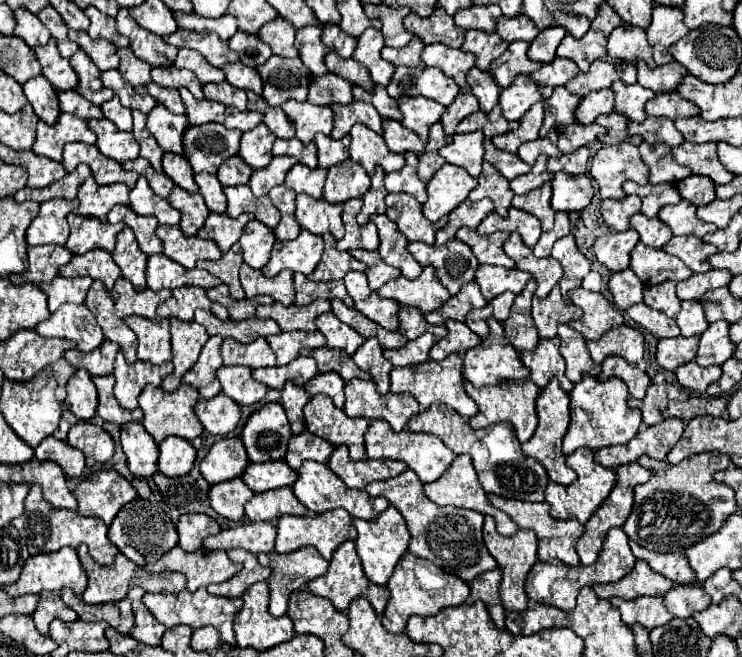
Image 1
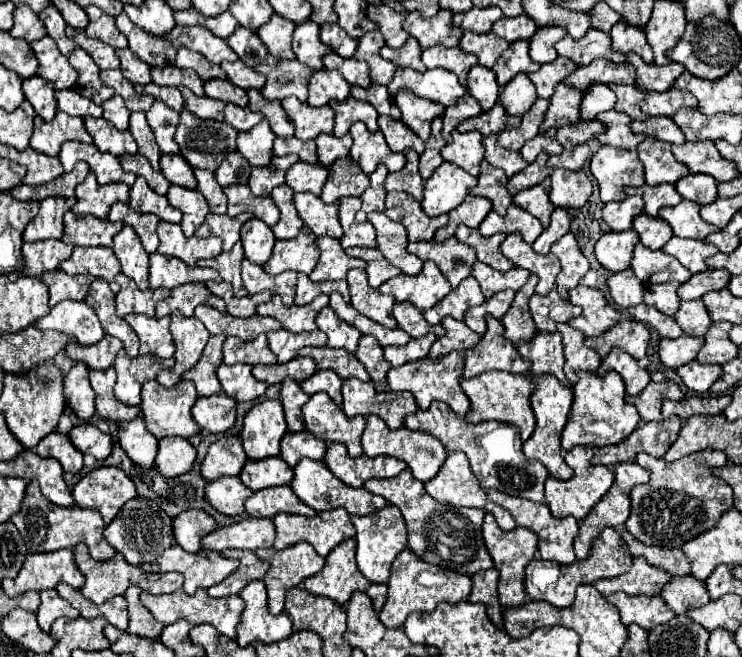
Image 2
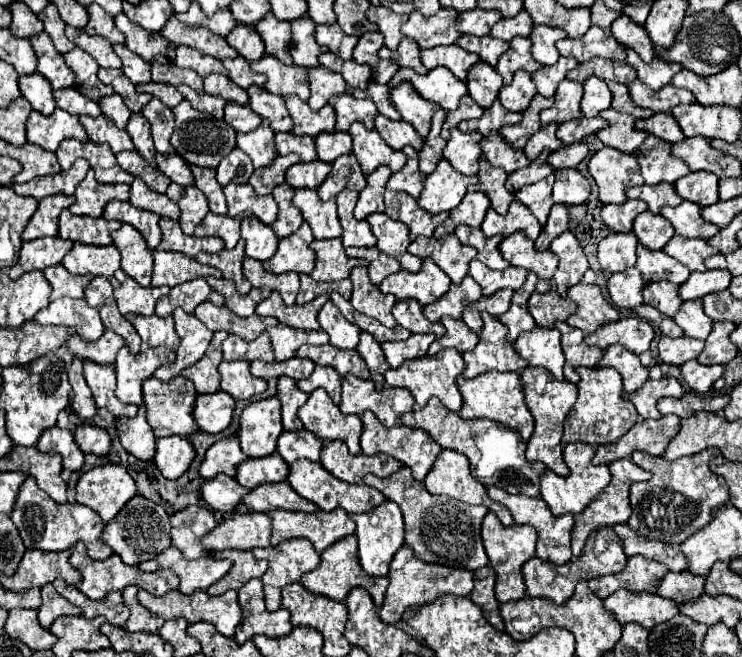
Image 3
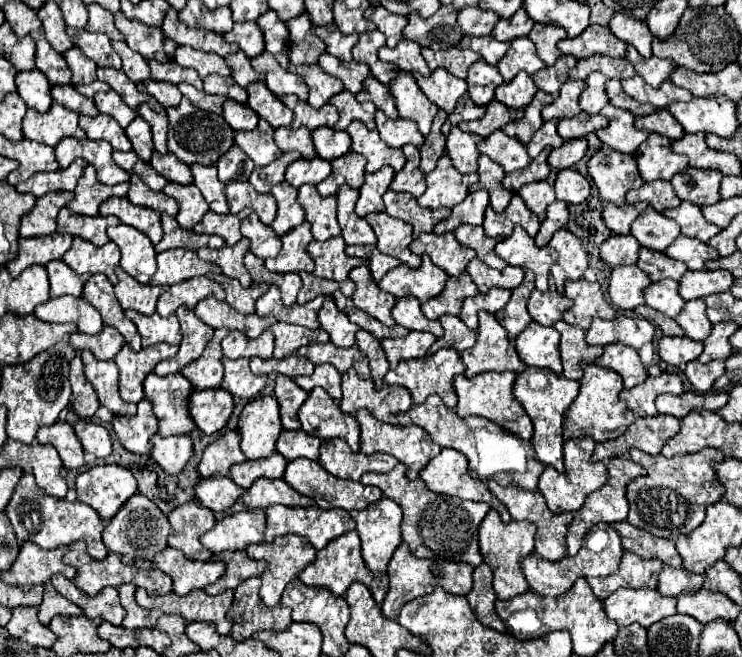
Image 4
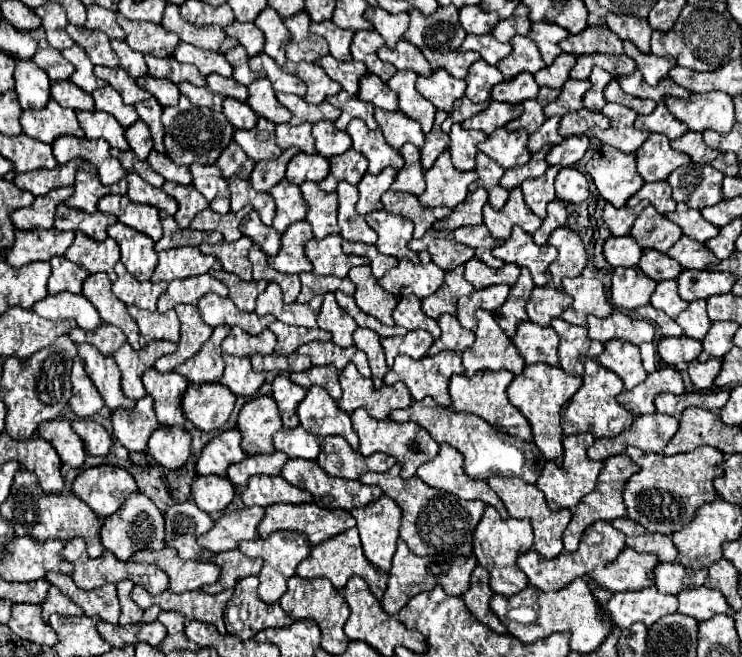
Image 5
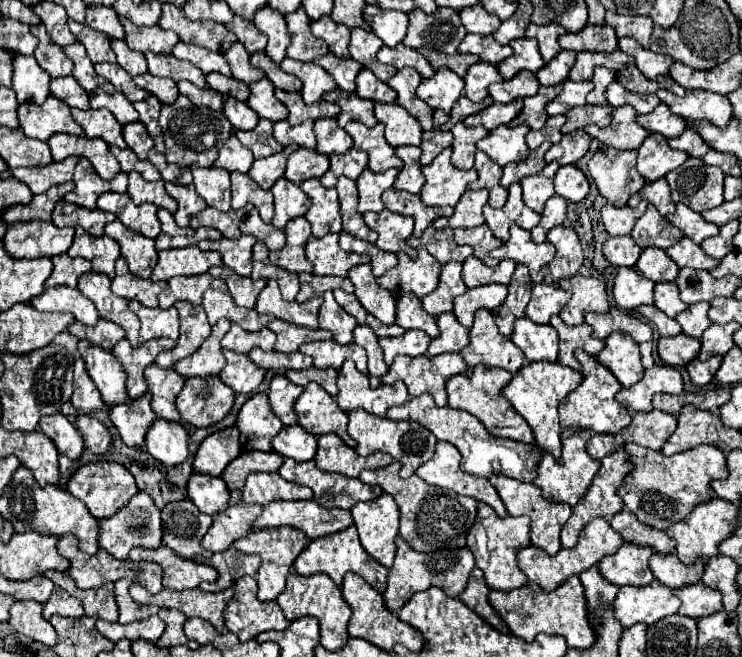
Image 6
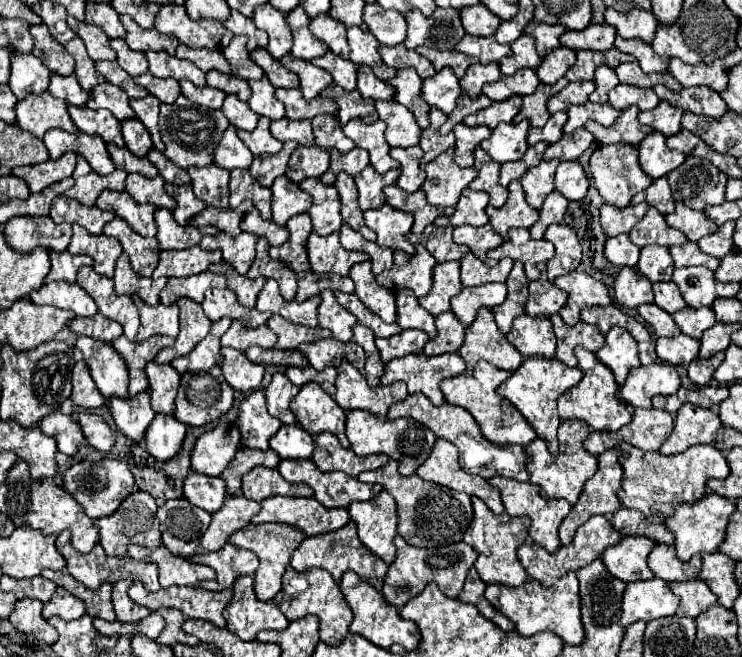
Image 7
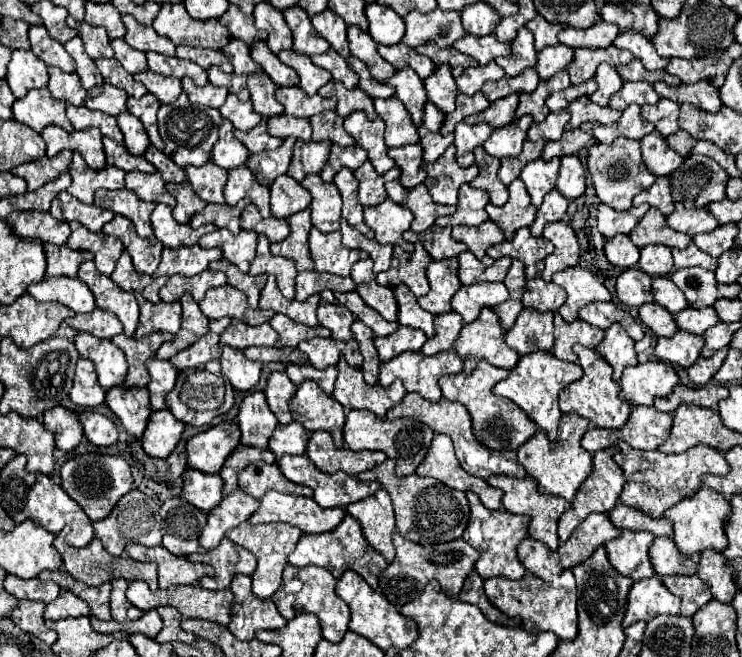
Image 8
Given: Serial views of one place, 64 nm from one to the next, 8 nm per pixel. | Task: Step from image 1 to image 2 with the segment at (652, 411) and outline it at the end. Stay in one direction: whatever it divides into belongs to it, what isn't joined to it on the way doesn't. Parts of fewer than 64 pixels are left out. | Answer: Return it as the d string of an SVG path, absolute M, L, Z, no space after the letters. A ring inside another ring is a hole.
M662 380L662 382L650 382L644 392L640 392L640 396L634 398L634 406L638 408L638 414L642 416L644 422L650 420L662 420L660 414L660 404L662 400L684 400L684 392L682 388L672 382L672 380Z

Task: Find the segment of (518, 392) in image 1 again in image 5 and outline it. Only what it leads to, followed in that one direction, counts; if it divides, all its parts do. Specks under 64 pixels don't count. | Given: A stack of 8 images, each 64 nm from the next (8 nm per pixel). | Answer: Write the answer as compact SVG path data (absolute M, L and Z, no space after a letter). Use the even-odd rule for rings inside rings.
M484 370L484 372L476 372L472 378L468 376L452 376L450 378L450 398L452 398L452 408L456 412L470 412L480 416L482 420L486 420L488 424L492 424L494 428L498 428L504 434L516 436L520 440L532 440L532 428L528 424L528 420L520 414L520 410L516 406L510 404L510 400L506 398L506 388L512 382L514 374L508 370Z

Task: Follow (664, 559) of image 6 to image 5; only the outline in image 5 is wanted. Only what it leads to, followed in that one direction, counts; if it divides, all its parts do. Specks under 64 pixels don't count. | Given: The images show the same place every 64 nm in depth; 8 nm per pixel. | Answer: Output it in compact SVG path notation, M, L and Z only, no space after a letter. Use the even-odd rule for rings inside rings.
M658 562L654 568L654 580L660 592L666 594L678 594L688 588L698 588L704 584L708 572L706 568L684 568L682 564L668 564L668 562Z

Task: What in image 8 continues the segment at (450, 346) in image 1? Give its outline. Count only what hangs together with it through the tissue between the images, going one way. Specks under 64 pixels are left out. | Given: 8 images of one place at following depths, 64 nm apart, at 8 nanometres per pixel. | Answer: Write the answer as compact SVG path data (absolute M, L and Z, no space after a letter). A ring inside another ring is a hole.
M448 312L448 314L438 314L434 318L434 326L436 326L436 336L428 338L426 344L422 346L422 354L432 356L436 352L442 350L452 350L454 348L454 340L458 338L464 320L458 312Z

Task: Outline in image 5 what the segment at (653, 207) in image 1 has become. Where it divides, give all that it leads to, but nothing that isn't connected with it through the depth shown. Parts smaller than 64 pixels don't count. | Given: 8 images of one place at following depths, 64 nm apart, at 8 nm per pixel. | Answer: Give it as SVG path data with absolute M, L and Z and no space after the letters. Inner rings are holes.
M662 180L662 182L652 182L652 184L644 184L630 200L628 200L628 206L636 206L640 200L648 198L656 210L660 214L668 214L668 212L674 212L676 210L676 202L672 200L672 188Z

